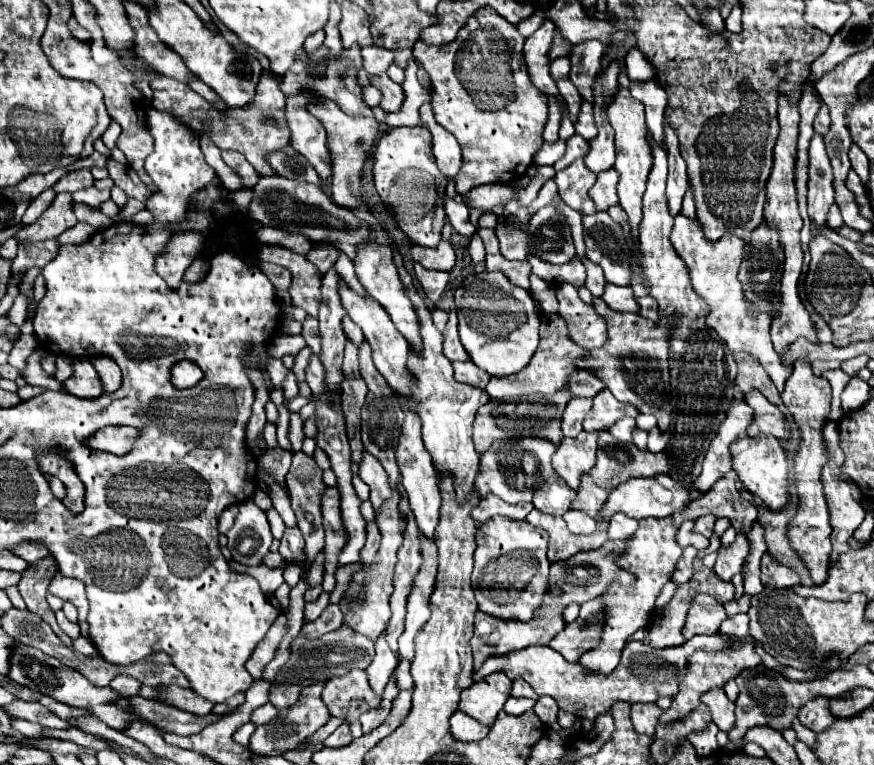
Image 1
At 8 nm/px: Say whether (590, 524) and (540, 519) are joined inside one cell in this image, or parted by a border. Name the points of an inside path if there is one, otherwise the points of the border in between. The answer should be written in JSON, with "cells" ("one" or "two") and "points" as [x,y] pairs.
{"cells":"two","points":[[563,516],[563,520],[566,521],[568,529],[572,533],[590,536],[591,534],[593,534],[593,532],[595,532]]}

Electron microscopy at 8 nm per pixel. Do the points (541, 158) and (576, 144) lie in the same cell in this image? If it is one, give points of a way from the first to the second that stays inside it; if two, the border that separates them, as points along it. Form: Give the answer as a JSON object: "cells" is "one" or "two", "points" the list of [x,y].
{"cells":"two","points":[[554,166],[554,163],[556,163],[556,161],[559,161],[565,155],[567,149],[566,141]]}

